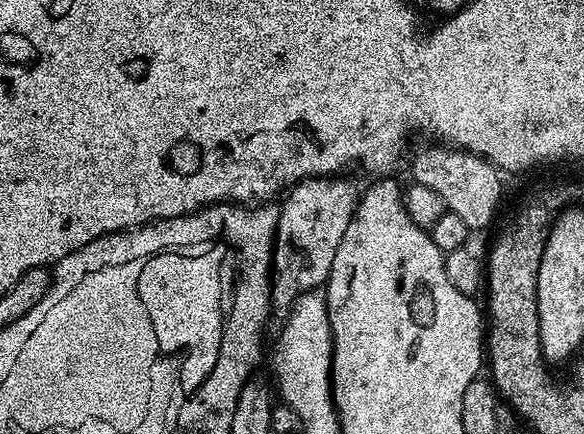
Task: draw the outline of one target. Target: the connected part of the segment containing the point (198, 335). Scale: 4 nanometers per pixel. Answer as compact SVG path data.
M213 244L205 250L203 268L175 268L173 272L161 272L163 264L159 264L153 272L149 268L140 268L136 273L137 293L151 320L151 328L162 353L185 352L177 372L180 389L196 390L218 362L225 317L222 272L225 256L219 247Z

